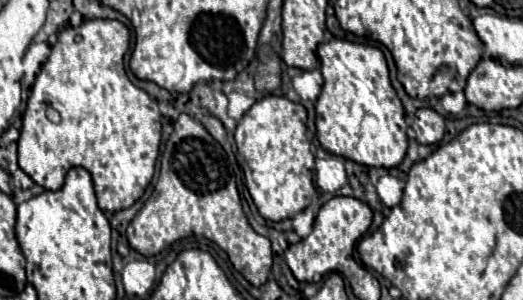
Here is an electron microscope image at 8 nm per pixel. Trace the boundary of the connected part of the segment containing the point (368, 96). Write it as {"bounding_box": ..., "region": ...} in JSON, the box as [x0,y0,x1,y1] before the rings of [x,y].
{"bounding_box":[316,39,408,169],"region":[[[332,39],[318,47],[324,87],[316,101],[316,131],[320,145],[340,157],[368,167],[392,169],[402,163],[408,137],[404,107],[390,85],[388,67],[378,47]]]}

